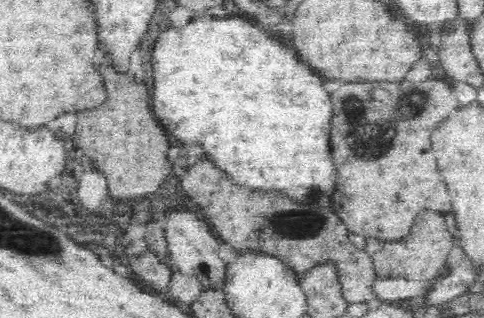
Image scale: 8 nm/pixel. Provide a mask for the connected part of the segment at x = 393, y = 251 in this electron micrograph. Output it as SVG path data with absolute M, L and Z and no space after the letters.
M422 210L408 236L398 240L367 238L364 250L373 259L379 278L406 277L408 280L429 282L438 276L452 248L452 236L444 224L444 216L434 210Z

